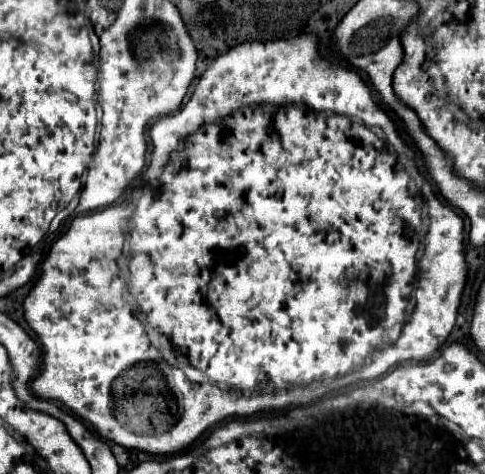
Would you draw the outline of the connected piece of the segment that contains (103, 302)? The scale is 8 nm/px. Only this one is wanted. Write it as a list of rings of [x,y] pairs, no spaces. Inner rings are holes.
[[[297,36],[297,38],[289,38],[289,40],[269,40],[269,42],[265,42],[265,44],[263,44],[263,42],[245,42],[245,44],[239,44],[239,46],[231,48],[229,52],[217,56],[217,58],[207,66],[207,70],[201,74],[201,78],[199,78],[199,82],[197,82],[197,86],[195,86],[191,98],[189,98],[189,101],[181,107],[181,110],[175,112],[175,114],[171,114],[169,118],[163,116],[163,118],[157,120],[155,124],[151,126],[151,132],[149,132],[149,134],[151,134],[151,140],[153,140],[153,146],[155,146],[155,154],[153,154],[153,156],[155,156],[155,158],[167,158],[167,162],[169,162],[169,156],[171,156],[171,162],[165,166],[163,174],[161,174],[159,180],[157,180],[157,182],[159,182],[157,188],[147,188],[147,190],[143,190],[141,198],[137,200],[137,207],[132,202],[121,201],[116,203],[115,206],[109,206],[109,208],[101,210],[101,212],[93,212],[93,214],[87,214],[87,216],[77,216],[77,218],[71,222],[69,232],[67,232],[65,236],[61,236],[61,238],[51,246],[51,252],[49,252],[47,260],[45,260],[43,266],[41,266],[41,278],[39,278],[39,282],[33,286],[33,290],[31,290],[29,296],[25,298],[25,320],[29,322],[29,326],[31,326],[31,328],[35,330],[35,334],[39,336],[39,342],[41,342],[41,348],[43,348],[43,370],[41,370],[41,374],[35,378],[35,394],[39,394],[41,398],[57,400],[57,402],[65,404],[65,406],[71,408],[79,418],[91,422],[91,426],[95,426],[97,432],[99,432],[103,438],[113,440],[113,442],[117,442],[117,444],[121,444],[121,446],[125,446],[125,448],[137,448],[137,450],[145,450],[145,452],[151,452],[151,454],[173,454],[173,452],[181,452],[183,448],[187,448],[189,444],[193,444],[207,428],[211,428],[211,426],[215,426],[215,424],[219,424],[219,422],[223,422],[223,420],[227,420],[227,418],[235,418],[235,416],[251,416],[251,414],[261,412],[261,410],[287,408],[287,402],[289,402],[291,398],[301,398],[301,400],[305,398],[305,402],[309,402],[309,400],[313,400],[315,396],[321,396],[321,394],[325,394],[325,392],[329,392],[329,390],[333,390],[333,388],[349,386],[349,384],[353,384],[353,382],[357,382],[357,380],[373,380],[373,378],[379,378],[379,376],[385,374],[389,368],[393,368],[393,366],[397,366],[397,364],[401,364],[401,362],[407,362],[407,360],[427,360],[427,358],[431,358],[431,356],[439,350],[439,346],[445,342],[445,338],[449,336],[451,328],[455,326],[457,308],[459,308],[459,302],[461,302],[461,292],[463,292],[463,286],[465,286],[465,276],[467,276],[467,266],[465,266],[465,256],[463,256],[463,220],[453,212],[451,206],[447,206],[445,202],[441,202],[441,200],[435,196],[431,184],[427,184],[427,182],[423,184],[423,188],[421,188],[423,198],[421,198],[419,194],[415,194],[415,192],[409,190],[409,186],[407,186],[407,178],[409,178],[409,176],[407,176],[405,170],[397,168],[397,154],[413,156],[413,150],[403,142],[401,134],[397,132],[397,126],[391,122],[391,118],[387,116],[387,112],[383,112],[383,110],[373,102],[371,90],[369,90],[369,86],[361,80],[361,76],[359,76],[357,72],[353,72],[353,70],[347,70],[347,68],[341,66],[339,62],[335,62],[335,58],[321,58],[321,56],[319,56],[319,42],[317,42],[317,36],[315,36],[315,38],[303,38],[303,36]],[[277,116],[285,116],[285,124],[279,124],[279,128],[273,124],[273,118],[277,118]],[[271,126],[273,126],[275,132],[279,134],[279,142],[283,144],[283,148],[287,148],[287,150],[293,152],[293,154],[291,154],[291,156],[293,156],[293,162],[283,160],[283,158],[279,156],[279,154],[281,154],[281,148],[269,144],[269,142],[273,140],[273,136],[271,136],[271,132],[269,132]],[[367,126],[377,126],[377,128],[381,128],[381,130],[383,130],[385,142],[383,142],[383,138],[377,138]],[[423,200],[425,200],[425,204],[427,204],[429,230],[427,230],[427,232],[423,234],[423,238],[421,238],[425,250],[423,250],[423,256],[421,256],[421,260],[419,260],[419,276],[417,276],[417,260],[415,260],[415,250],[417,250],[417,248],[415,248],[415,244],[413,244],[413,240],[411,240],[413,230],[403,232],[401,224],[411,224],[411,228],[421,230],[421,206],[423,206]],[[125,244],[130,244],[131,246],[131,260],[129,260],[129,288],[127,288],[127,284],[121,280],[121,270],[119,270],[119,264],[117,264],[117,260],[119,260],[122,255]],[[415,276],[417,276],[417,306],[415,306],[413,314],[403,322],[403,318],[405,318],[405,308],[407,308],[409,298],[411,298],[411,290],[413,290]],[[127,290],[129,290],[129,294],[133,296],[133,300],[135,300],[135,304],[137,304],[137,310],[145,314],[147,324],[151,324],[155,330],[159,330],[159,334],[163,334],[160,337],[160,340],[164,340],[163,347],[177,346],[179,350],[186,350],[186,357],[195,368],[203,370],[203,372],[207,374],[207,378],[209,378],[211,382],[215,382],[217,386],[229,386],[229,390],[221,390],[221,388],[217,388],[217,386],[213,386],[213,384],[193,384],[193,382],[189,382],[189,380],[183,378],[183,376],[181,376],[181,382],[185,382],[185,384],[175,384],[175,382],[179,382],[179,378],[175,380],[175,374],[179,374],[179,370],[173,372],[173,368],[163,360],[161,352],[159,352],[157,348],[153,348],[153,344],[149,342],[149,336],[147,336],[147,332],[145,332],[145,324],[139,320],[139,316],[133,312],[133,308],[123,300],[123,294],[127,294]],[[401,322],[403,322],[401,336],[397,338],[397,342],[387,344],[387,346],[383,348],[383,330],[385,330],[385,328],[391,328],[393,324],[401,324]],[[325,378],[335,378],[335,380],[331,380],[329,384],[315,386],[315,388],[313,388],[313,386],[301,386],[301,384],[311,384],[311,382],[325,380]],[[293,386],[299,386],[299,390],[293,390],[291,396],[289,396],[289,390],[279,390],[279,388],[293,388]],[[267,388],[269,388],[269,390],[275,390],[275,392],[241,392],[241,390],[267,390]]]

